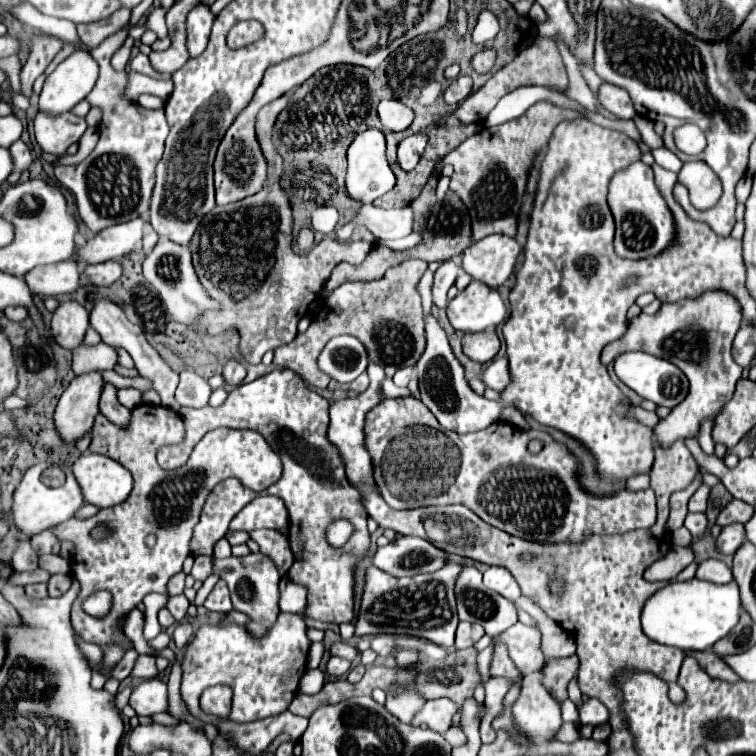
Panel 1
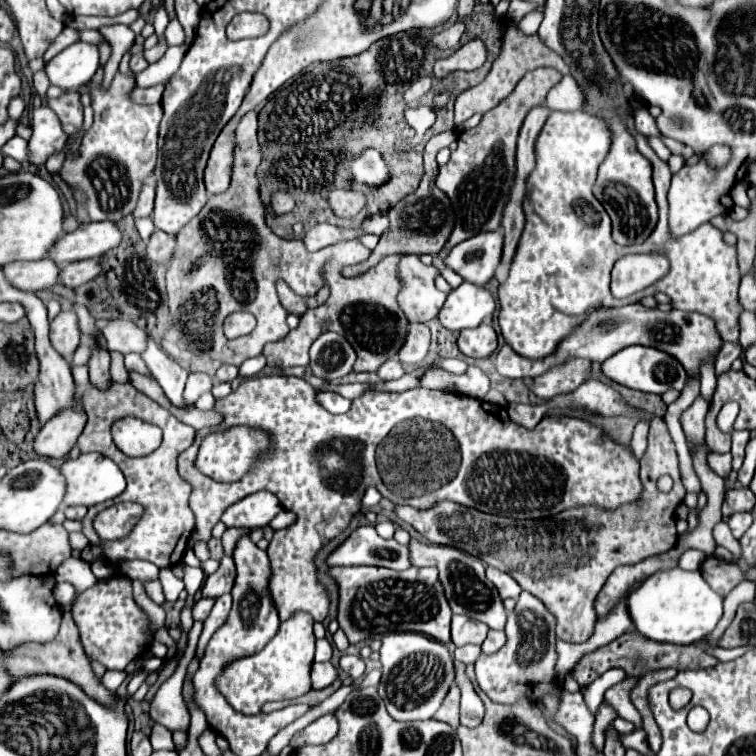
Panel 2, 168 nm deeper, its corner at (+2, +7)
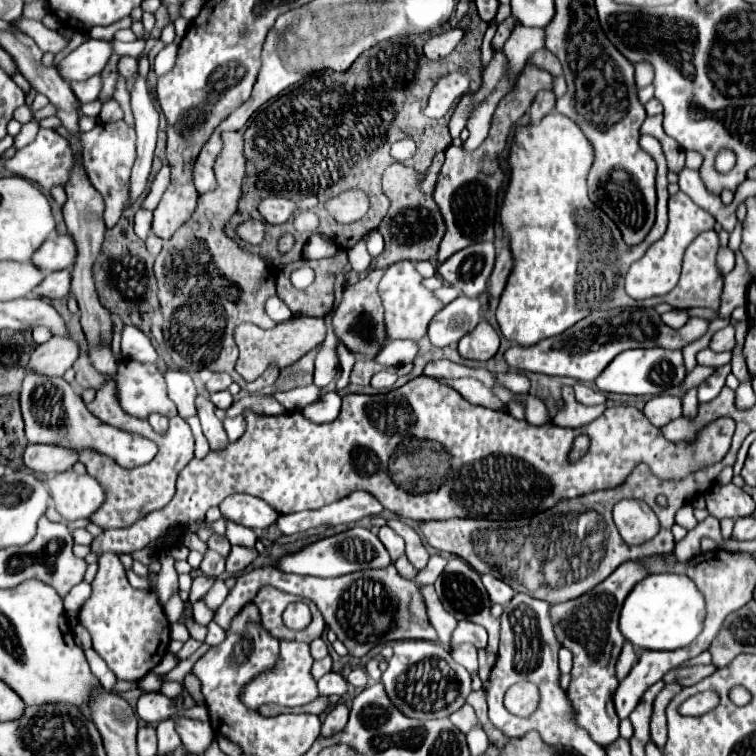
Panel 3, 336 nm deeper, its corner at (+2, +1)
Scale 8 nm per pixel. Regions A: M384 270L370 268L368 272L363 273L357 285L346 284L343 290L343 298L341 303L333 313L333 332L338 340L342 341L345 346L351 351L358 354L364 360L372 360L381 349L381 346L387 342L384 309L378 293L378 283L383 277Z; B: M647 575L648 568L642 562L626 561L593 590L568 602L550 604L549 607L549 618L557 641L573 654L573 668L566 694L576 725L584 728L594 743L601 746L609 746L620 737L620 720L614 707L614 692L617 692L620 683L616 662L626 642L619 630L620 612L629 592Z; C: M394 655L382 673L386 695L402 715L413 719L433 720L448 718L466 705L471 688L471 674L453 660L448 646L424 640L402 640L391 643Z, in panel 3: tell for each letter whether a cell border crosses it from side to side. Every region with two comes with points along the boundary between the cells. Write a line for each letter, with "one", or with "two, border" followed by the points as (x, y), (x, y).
A: one
B: one
C: one

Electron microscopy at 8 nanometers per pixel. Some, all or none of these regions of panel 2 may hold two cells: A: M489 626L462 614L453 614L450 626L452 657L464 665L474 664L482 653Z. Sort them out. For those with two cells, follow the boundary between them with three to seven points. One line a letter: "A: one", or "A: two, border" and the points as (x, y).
A: two, border (481, 646), (477, 643), (468, 642), (453, 648)

